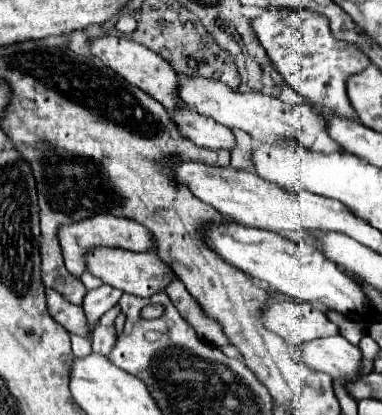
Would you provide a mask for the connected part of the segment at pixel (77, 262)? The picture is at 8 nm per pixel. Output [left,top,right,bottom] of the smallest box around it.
[58,214,154,278]

